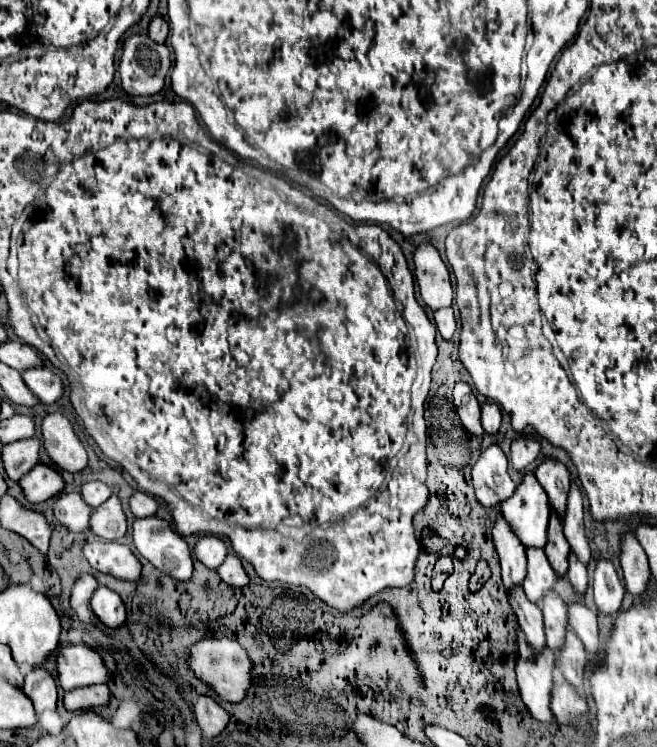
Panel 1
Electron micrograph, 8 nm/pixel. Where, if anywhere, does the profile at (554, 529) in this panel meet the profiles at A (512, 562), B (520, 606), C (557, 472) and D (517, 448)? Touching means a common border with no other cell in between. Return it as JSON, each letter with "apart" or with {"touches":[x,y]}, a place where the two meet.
{"A":"apart","B":"apart","C":{"touches":[556,511]},"D":"apart"}

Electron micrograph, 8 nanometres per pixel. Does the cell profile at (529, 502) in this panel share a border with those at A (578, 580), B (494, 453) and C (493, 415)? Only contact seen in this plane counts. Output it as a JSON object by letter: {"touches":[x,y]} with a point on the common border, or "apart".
{"A":"apart","B":{"touches":[509,497]},"C":"apart"}

